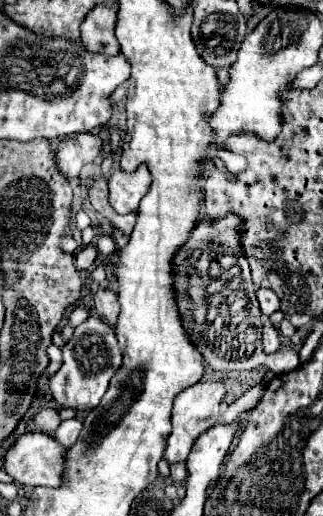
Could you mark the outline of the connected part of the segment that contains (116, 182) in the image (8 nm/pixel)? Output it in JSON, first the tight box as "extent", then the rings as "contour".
{"extent":[109,166,151,214],"contour":[[[139,166],[135,172],[115,170],[109,178],[109,204],[117,214],[129,214],[139,208],[141,198],[147,194],[151,184],[151,174],[147,166]]]}

